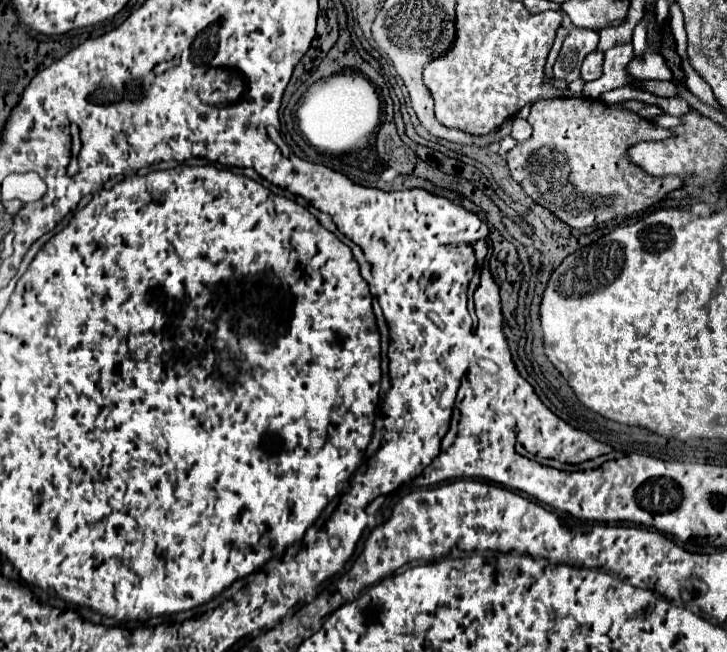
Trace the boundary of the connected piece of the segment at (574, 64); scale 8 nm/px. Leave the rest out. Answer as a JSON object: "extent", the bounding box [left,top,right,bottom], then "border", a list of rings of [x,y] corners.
{"extent":[553,11,599,83],"border":[[[561,11],[565,17],[563,27],[569,27],[569,37],[563,41],[563,47],[559,51],[559,59],[553,65],[553,77],[555,79],[565,79],[565,83],[571,83],[579,79],[581,63],[587,53],[597,49],[599,43],[599,33],[591,29],[579,29],[567,21],[567,15]]]}

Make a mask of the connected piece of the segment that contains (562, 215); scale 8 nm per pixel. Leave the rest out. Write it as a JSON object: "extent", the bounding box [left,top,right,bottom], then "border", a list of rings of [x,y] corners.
{"extent":[507,97,683,229],"border":[[[561,97],[551,101],[537,101],[533,103],[527,121],[533,127],[533,135],[527,141],[517,143],[509,151],[507,155],[509,173],[513,181],[517,181],[535,203],[549,209],[555,217],[559,217],[563,223],[567,223],[573,229],[585,229],[615,217],[625,217],[625,215],[643,211],[649,205],[659,203],[667,193],[683,187],[681,177],[677,175],[653,177],[649,173],[643,173],[641,167],[633,165],[627,159],[629,147],[641,141],[669,139],[671,131],[621,107],[621,103],[607,105],[601,99],[589,99],[589,97],[581,97],[581,99]]]}

